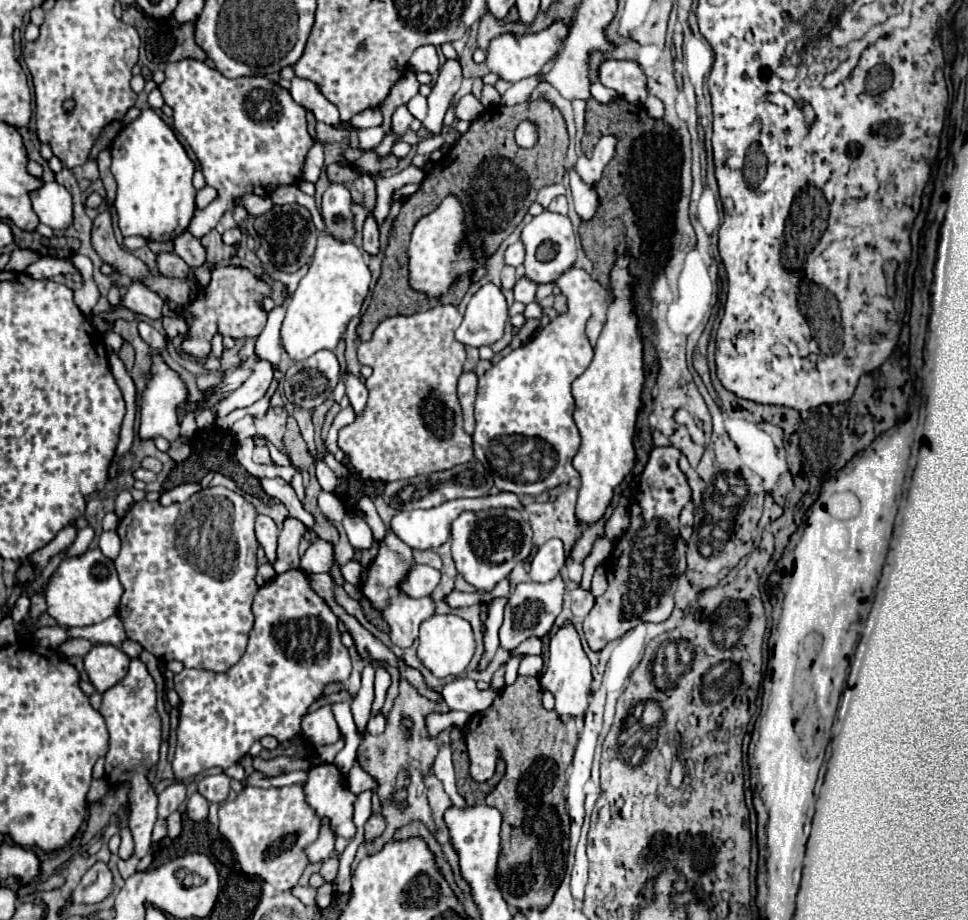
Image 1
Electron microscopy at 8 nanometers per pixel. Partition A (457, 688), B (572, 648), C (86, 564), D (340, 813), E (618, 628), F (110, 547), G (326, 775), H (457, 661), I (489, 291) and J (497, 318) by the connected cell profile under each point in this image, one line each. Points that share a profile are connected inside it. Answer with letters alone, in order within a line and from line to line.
A
B
C
D G
E
F
H
I J

